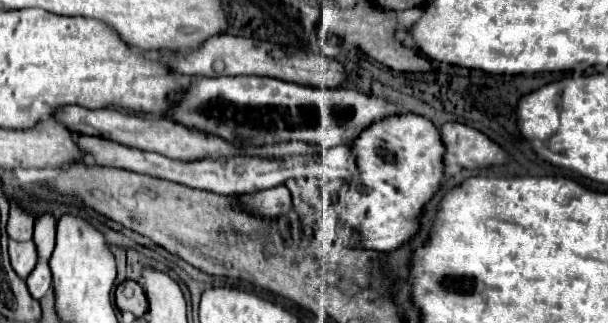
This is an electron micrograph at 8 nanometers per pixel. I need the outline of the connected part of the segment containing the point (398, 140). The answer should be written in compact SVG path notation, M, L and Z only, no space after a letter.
M415 113L391 115L365 127L363 133L351 143L351 153L357 165L357 173L351 177L349 189L337 197L335 205L325 215L333 217L341 227L349 229L349 233L341 235L343 247L375 249L375 251L391 251L401 247L415 235L419 211L433 197L433 193L441 187L443 181L441 157L445 149L441 145L437 129L429 119Z

